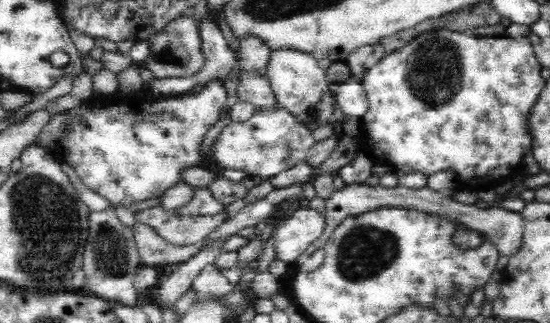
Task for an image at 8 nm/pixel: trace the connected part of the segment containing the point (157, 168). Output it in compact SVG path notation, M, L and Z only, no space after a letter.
M215 79L204 84L202 91L191 92L186 91L176 95L152 95L146 94L144 91L134 93L122 93L120 91L110 93L110 95L91 95L88 99L82 102L82 105L78 107L72 107L68 111L62 111L60 114L56 114L51 117L51 120L42 128L42 131L36 135L36 139L32 141L32 144L36 146L45 147L61 162L66 161L70 167L74 168L74 171L80 177L82 183L92 189L92 191L99 193L102 197L105 197L110 201L113 206L130 207L132 203L140 203L140 201L148 201L148 199L154 199L154 197L164 195L165 191L175 186L182 181L182 172L185 169L198 166L200 159L200 146L208 130L216 125L222 116L222 111L226 104L226 90L224 85L220 81Z

